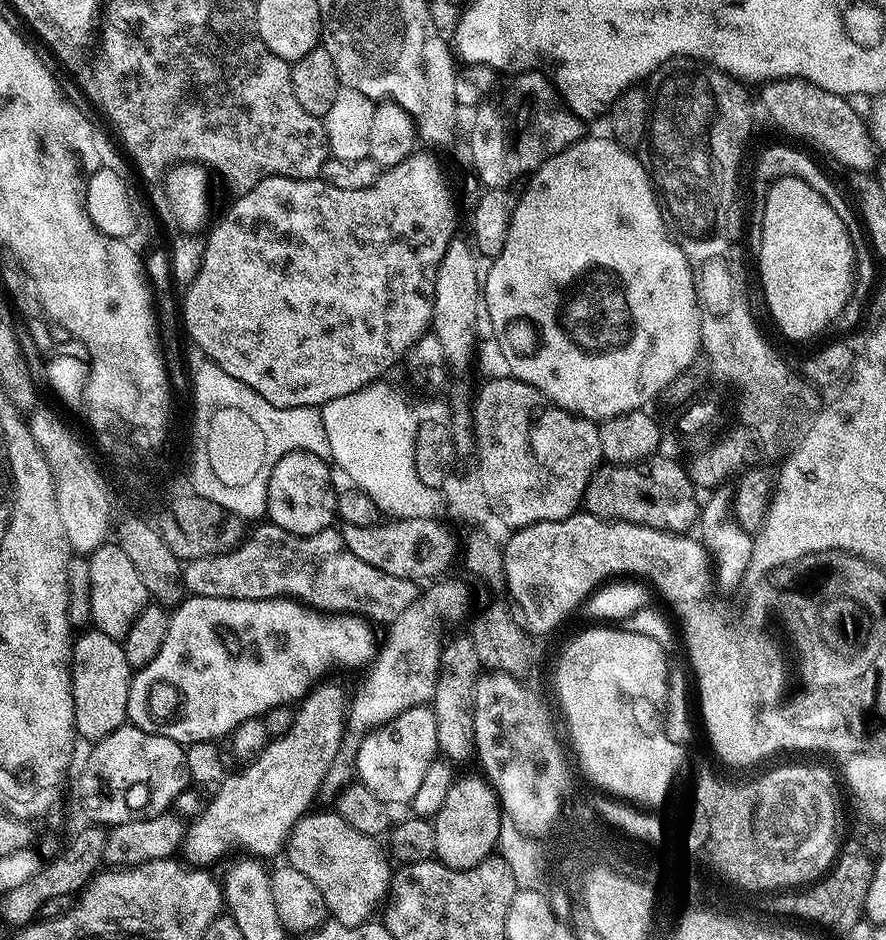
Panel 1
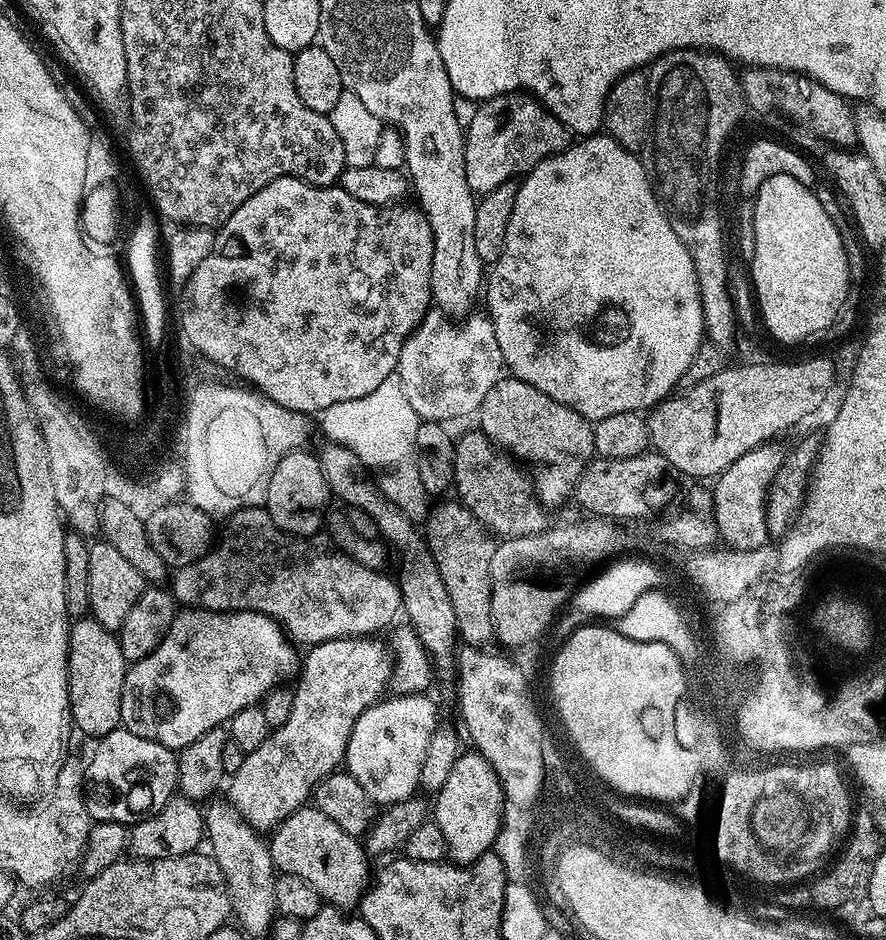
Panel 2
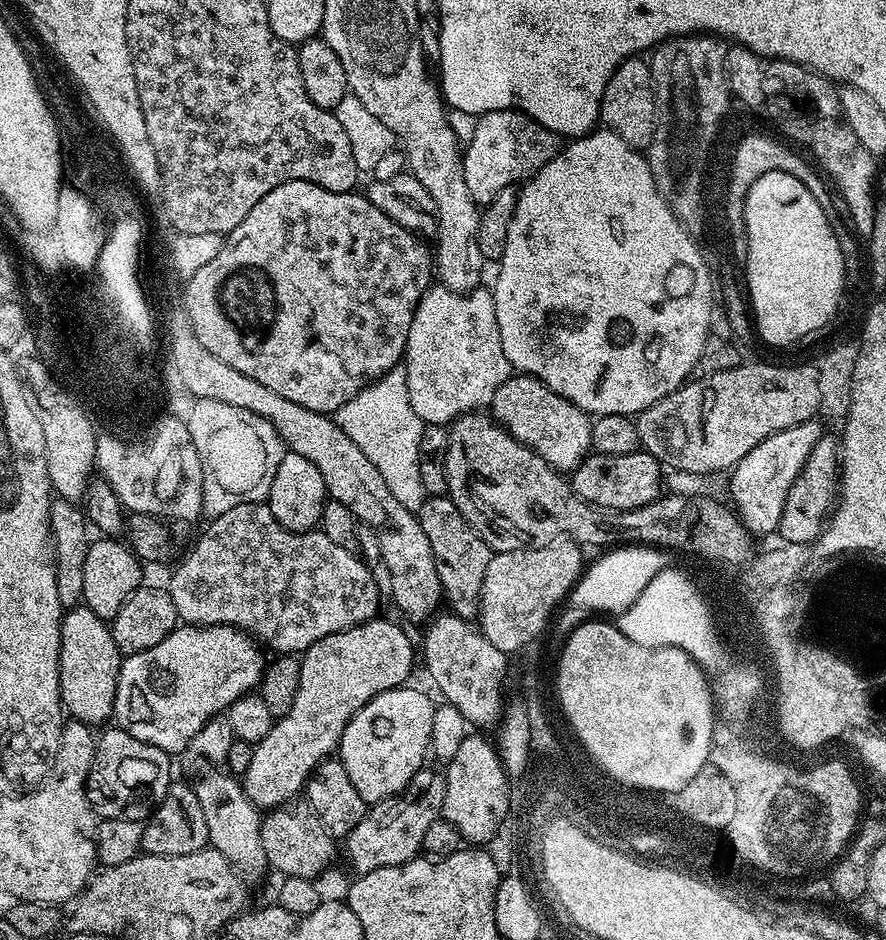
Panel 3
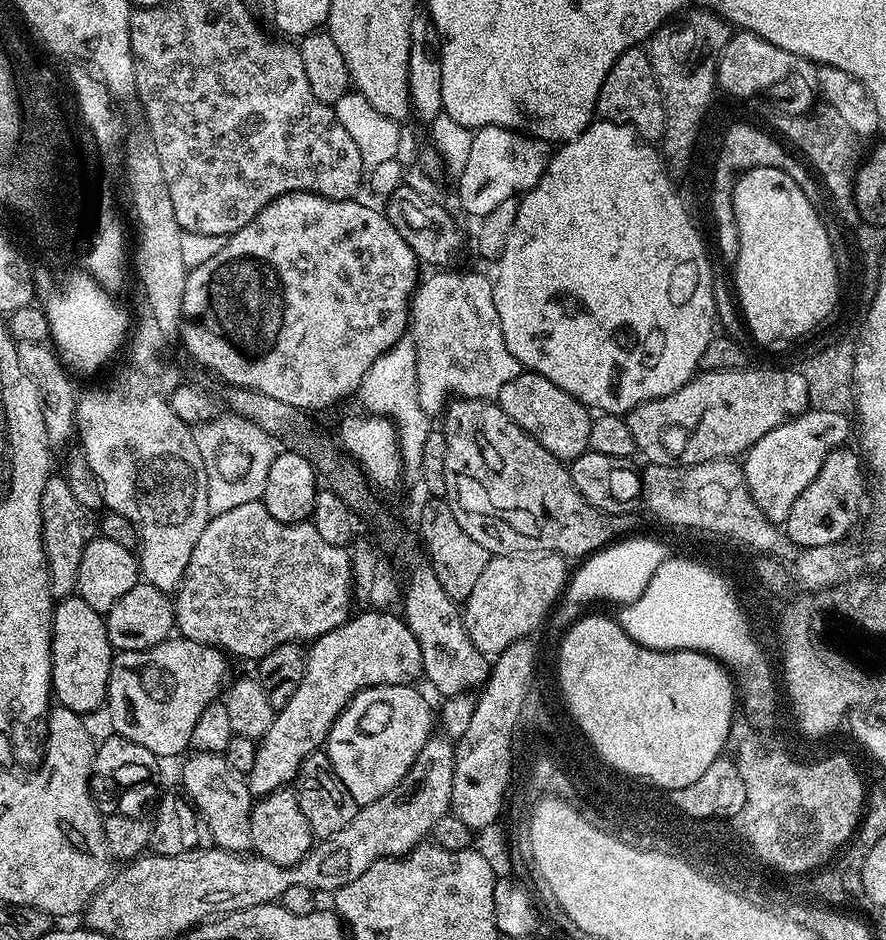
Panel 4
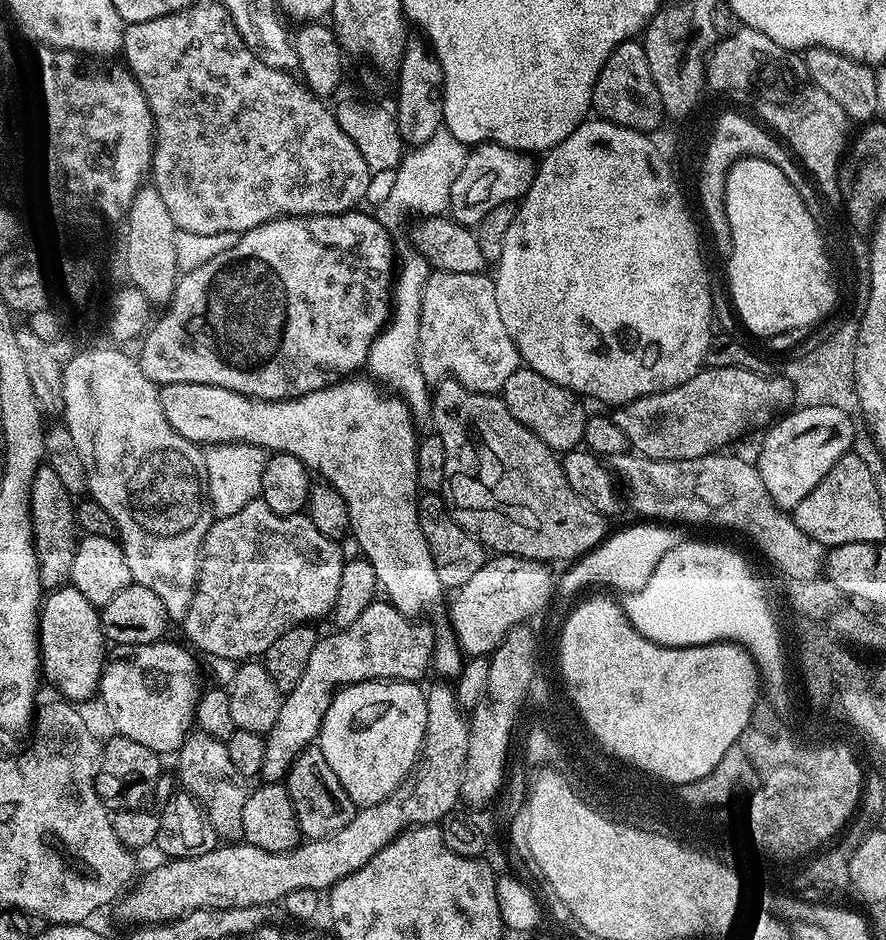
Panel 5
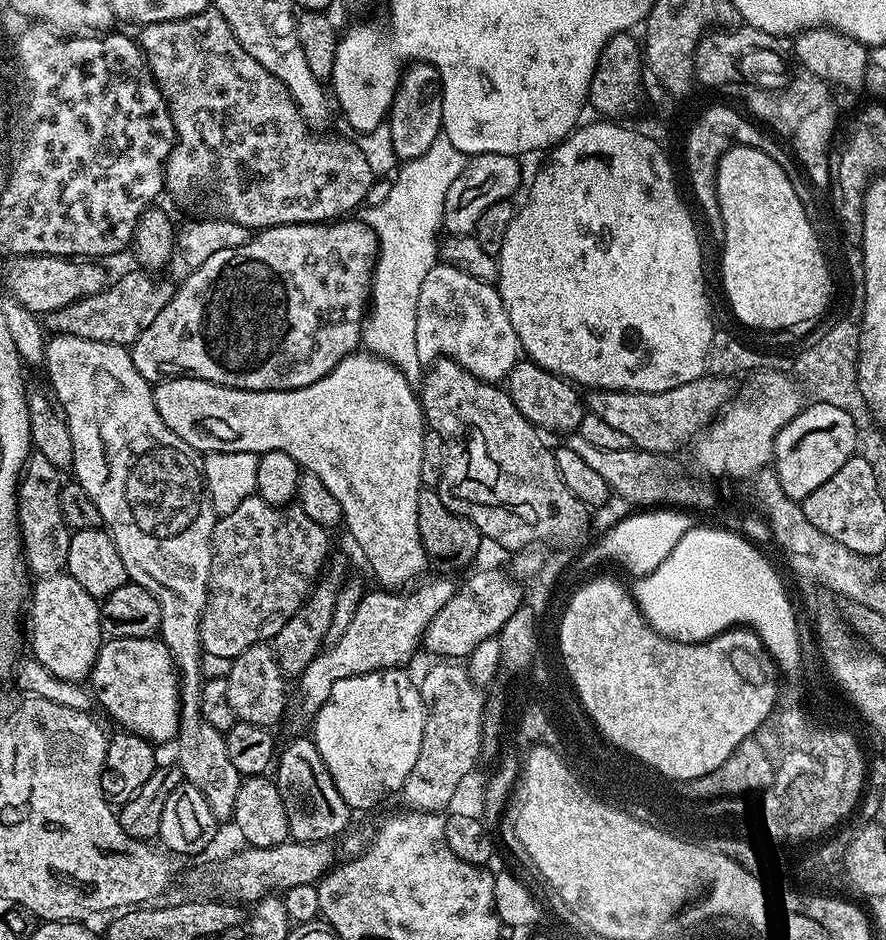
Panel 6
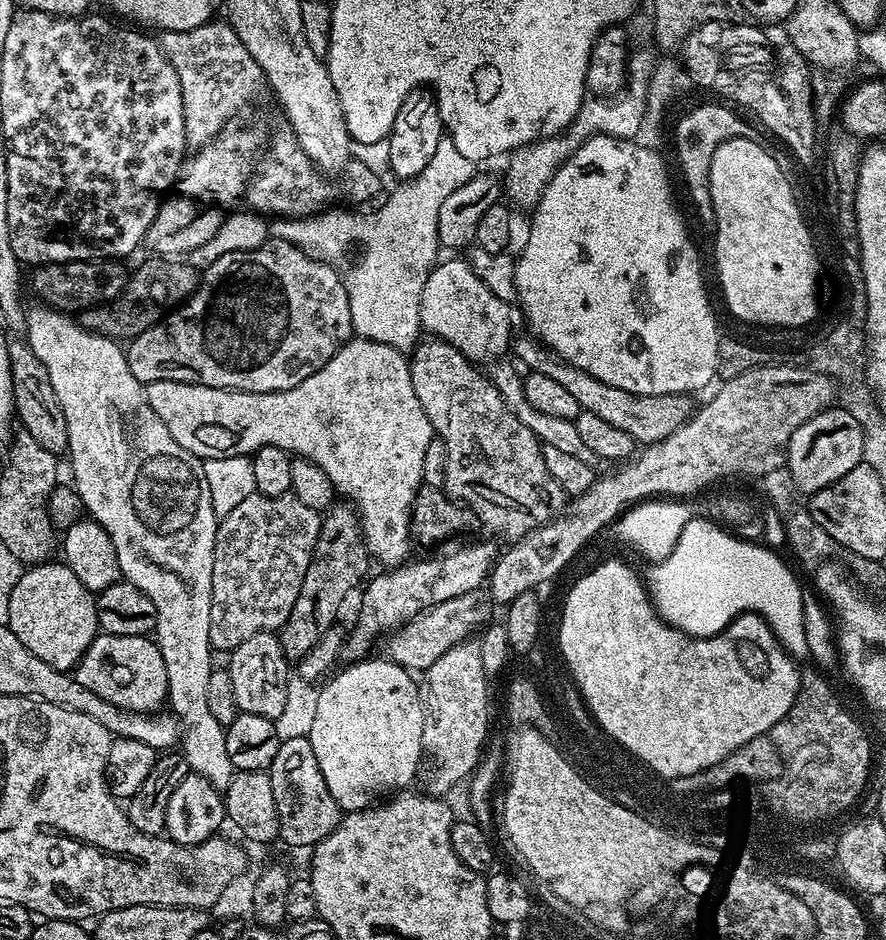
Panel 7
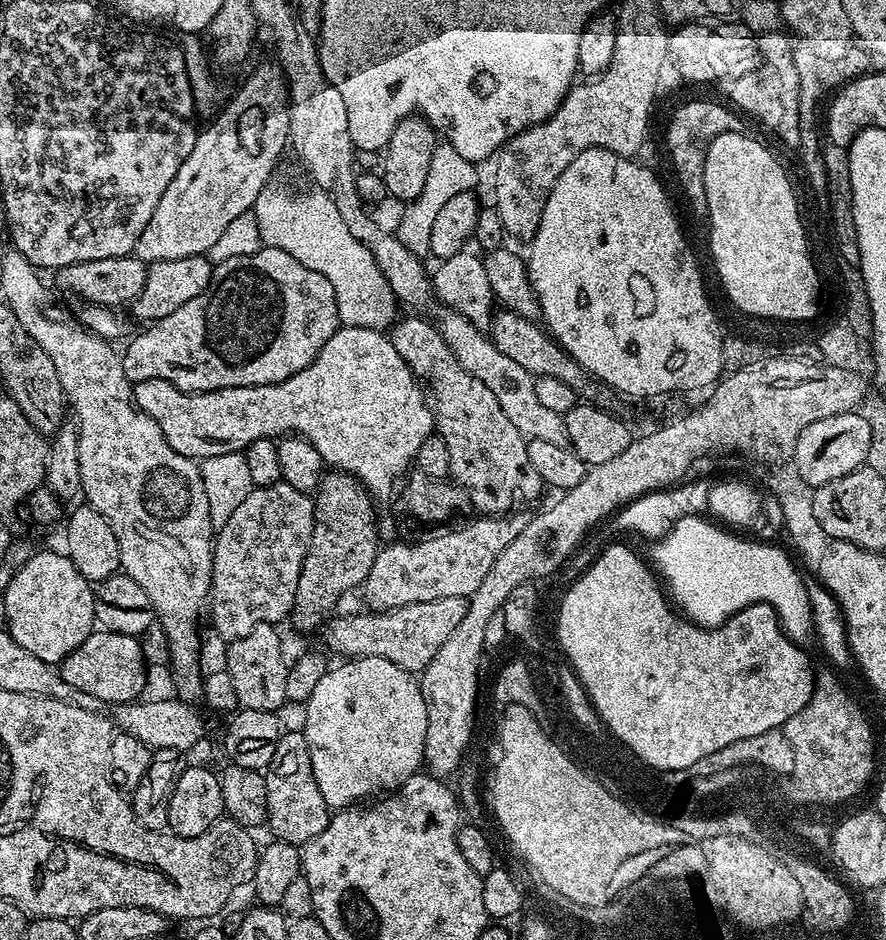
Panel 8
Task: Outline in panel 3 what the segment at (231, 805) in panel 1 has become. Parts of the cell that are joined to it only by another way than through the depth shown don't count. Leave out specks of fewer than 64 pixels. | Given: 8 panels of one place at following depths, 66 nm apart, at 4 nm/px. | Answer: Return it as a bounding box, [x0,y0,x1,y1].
[242,619,412,810]

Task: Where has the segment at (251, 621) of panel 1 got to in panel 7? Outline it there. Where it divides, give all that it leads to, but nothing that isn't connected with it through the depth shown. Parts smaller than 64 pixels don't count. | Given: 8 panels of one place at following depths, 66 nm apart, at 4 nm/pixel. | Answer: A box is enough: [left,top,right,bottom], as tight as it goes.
[74,634,168,712]

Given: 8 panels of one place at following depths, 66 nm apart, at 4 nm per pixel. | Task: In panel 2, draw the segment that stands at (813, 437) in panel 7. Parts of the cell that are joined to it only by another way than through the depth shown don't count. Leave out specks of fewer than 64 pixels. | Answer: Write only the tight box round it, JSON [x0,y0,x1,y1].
[711,443,786,552]

